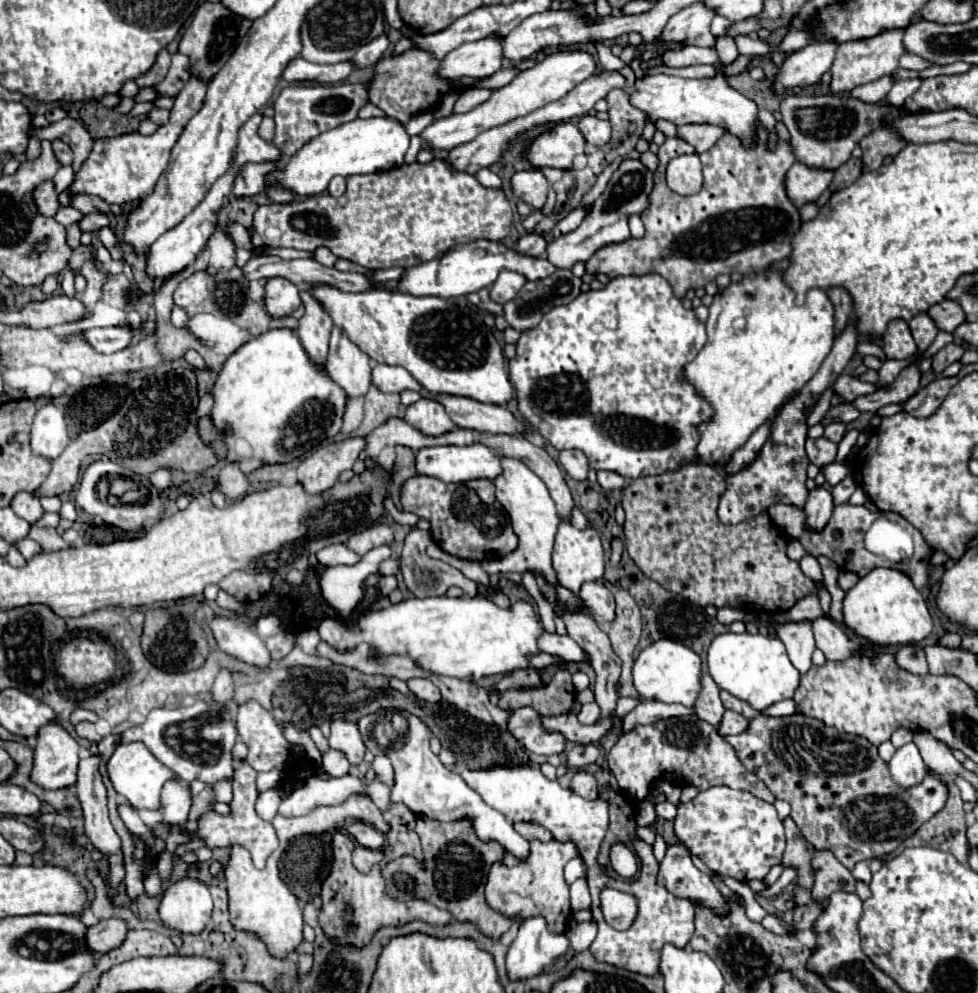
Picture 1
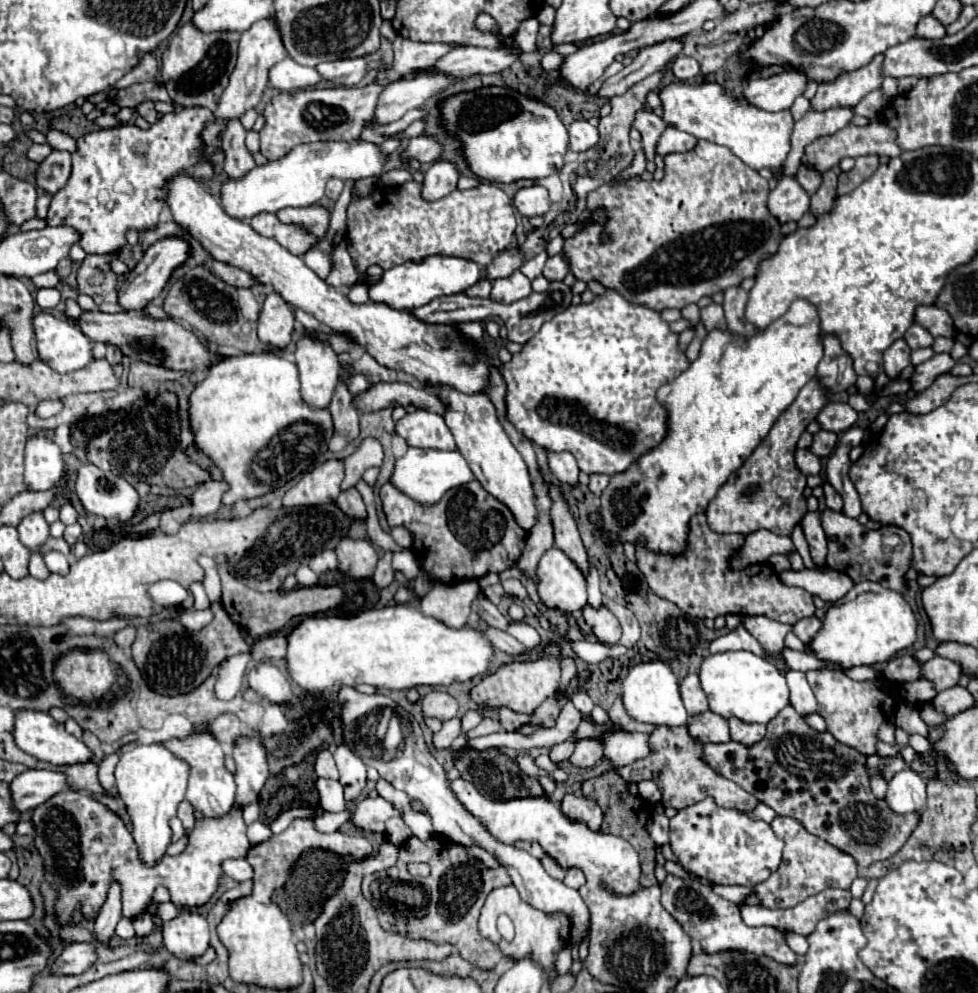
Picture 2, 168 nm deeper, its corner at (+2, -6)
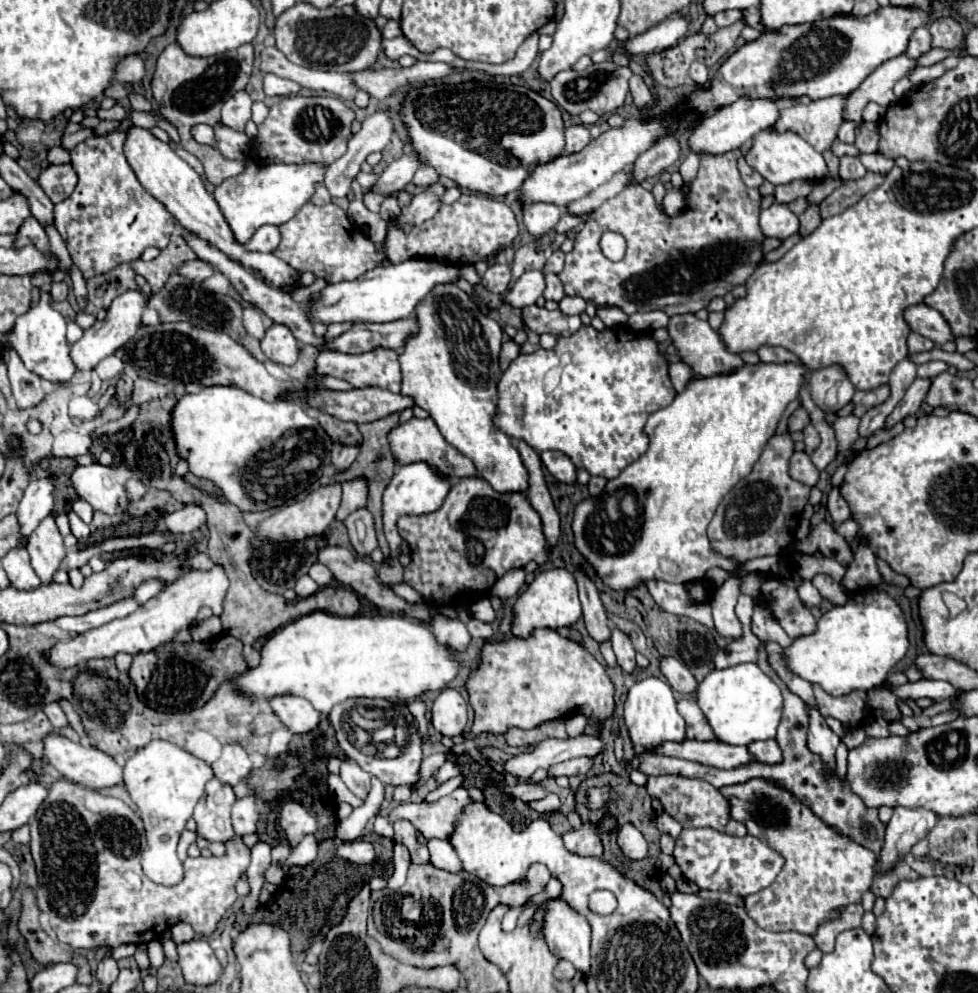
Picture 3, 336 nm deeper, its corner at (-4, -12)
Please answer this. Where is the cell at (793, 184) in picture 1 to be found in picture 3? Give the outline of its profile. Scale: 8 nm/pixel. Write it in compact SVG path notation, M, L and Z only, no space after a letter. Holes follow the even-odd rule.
M772 205L760 213L760 229L766 237L784 241L798 231L798 217L788 209L788 205Z

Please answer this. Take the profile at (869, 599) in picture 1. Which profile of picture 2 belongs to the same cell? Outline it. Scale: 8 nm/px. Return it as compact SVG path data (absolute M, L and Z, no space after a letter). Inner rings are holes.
M862 581L826 611L824 627L808 651L820 659L836 661L842 667L886 663L900 649L906 649L916 641L916 629L916 615L900 593L890 591L876 581Z

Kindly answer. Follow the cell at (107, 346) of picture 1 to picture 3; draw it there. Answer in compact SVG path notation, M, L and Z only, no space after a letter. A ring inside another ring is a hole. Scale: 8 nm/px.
M42 297L36 305L32 305L24 315L20 315L14 327L4 335L6 345L18 353L22 363L36 373L38 377L52 381L52 383L66 383L74 375L72 359L68 357L70 347L66 343L66 321L64 317L50 307L50 299Z

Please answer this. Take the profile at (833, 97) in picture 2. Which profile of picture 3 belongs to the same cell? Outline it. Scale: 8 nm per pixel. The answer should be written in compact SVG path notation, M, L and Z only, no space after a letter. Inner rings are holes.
M826 97L812 101L810 105L794 103L780 109L780 117L774 123L776 133L792 131L808 141L816 151L826 151L832 147L838 127L842 125L844 97Z

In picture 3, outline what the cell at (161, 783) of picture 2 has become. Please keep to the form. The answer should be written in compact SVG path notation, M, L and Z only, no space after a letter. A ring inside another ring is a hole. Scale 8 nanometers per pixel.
M150 741L128 759L124 767L124 785L146 827L148 843L142 855L142 869L154 883L176 885L182 881L184 869L176 853L178 839L186 821L192 817L196 803L204 795L204 785L212 777L214 773L208 763L170 741Z

